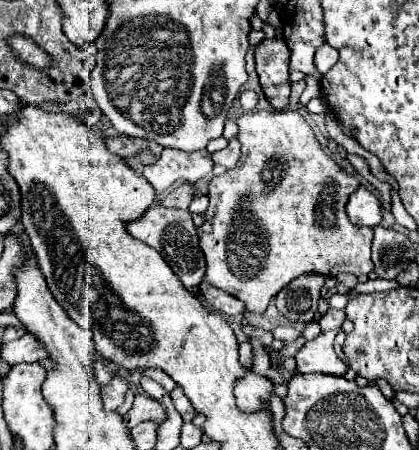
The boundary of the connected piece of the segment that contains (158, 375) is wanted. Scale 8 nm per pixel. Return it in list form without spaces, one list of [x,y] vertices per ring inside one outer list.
[[[151,368],[151,370],[143,370],[141,374],[147,374],[147,376],[149,376],[149,378],[153,378],[155,382],[159,382],[167,392],[175,390],[175,386],[177,386],[177,384],[175,384],[175,382],[173,382],[165,372],[163,372],[163,370],[153,370],[153,368]]]

